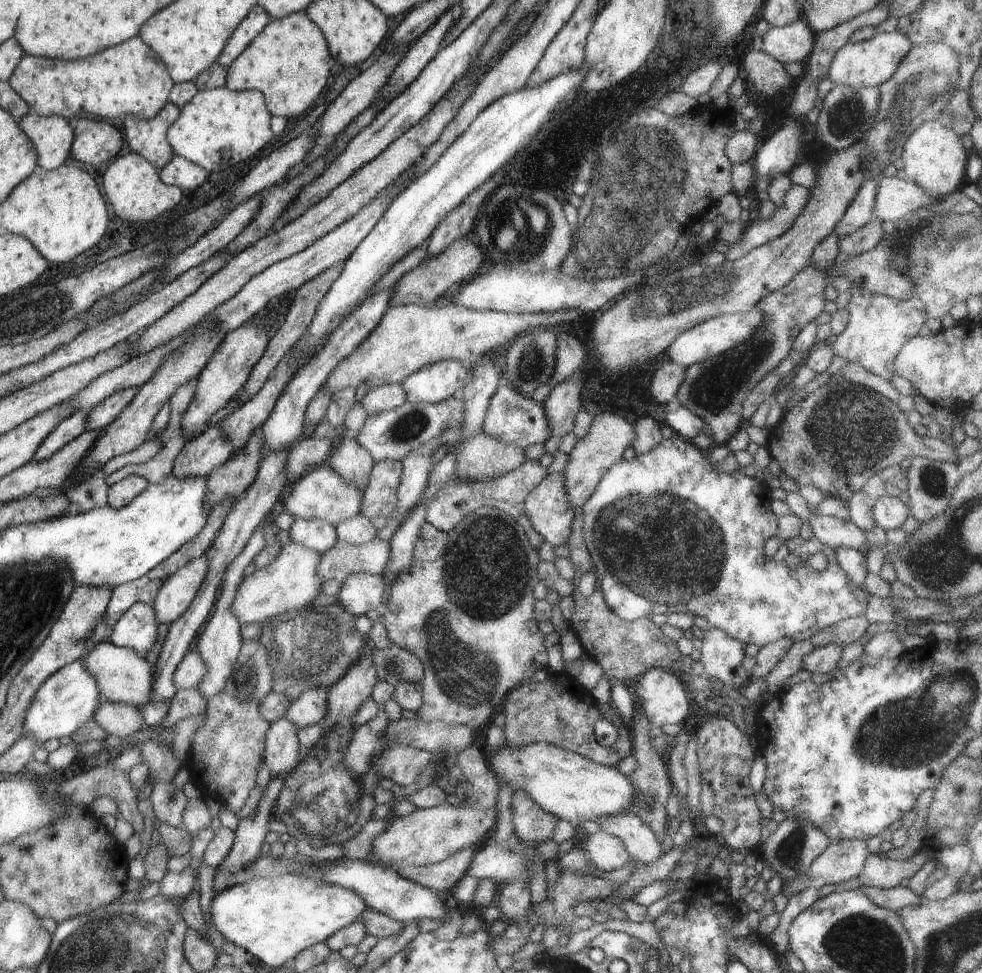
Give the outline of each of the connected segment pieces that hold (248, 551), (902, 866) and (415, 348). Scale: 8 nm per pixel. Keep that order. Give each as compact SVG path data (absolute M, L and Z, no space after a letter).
M261 525L256 528L256 532L248 540L248 544L244 546L244 550L228 564L226 572L223 575L224 580L221 581L222 593L220 594L220 598L214 604L214 610L210 614L210 620L206 622L206 628L202 630L202 634L199 635L196 643L193 645L193 649L203 656L209 667L208 676L204 678L203 684L195 688L195 690L202 692L206 696L206 700L209 700L212 696L216 696L218 692L224 689L226 680L228 680L230 674L232 674L232 670L234 670L234 666L236 666L236 660L242 647L242 637L241 623L238 620L238 616L234 614L234 610L232 610L234 608L232 604L234 604L236 594L240 590L240 584L242 584L242 580L245 578L244 572L246 567L254 561L260 550L264 550L268 546L264 527L264 525Z
M926 848L910 860L894 860L886 855L869 855L859 875L862 887L895 888L904 878L914 877L926 862L933 859L933 854L934 851Z
M455 303L446 306L432 304L430 307L390 306L376 329L330 372L323 387L330 394L336 394L344 388L356 389L361 384L370 390L388 384L401 384L418 370L444 360L460 360L472 369L480 365L486 357L492 356L494 350L519 335L527 334L540 326L557 328L577 320L580 316L582 314L578 310L518 314L473 310Z

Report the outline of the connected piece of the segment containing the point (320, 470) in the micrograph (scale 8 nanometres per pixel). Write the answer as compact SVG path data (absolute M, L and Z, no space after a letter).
M326 466L313 468L300 480L291 483L288 496L283 498L284 511L292 514L294 519L322 520L336 527L340 522L354 518L363 512L365 490L358 490L356 484L346 483L336 470Z

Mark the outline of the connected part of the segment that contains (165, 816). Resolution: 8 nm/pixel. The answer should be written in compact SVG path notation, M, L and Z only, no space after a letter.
M151 782L151 784L152 794L149 800L152 802L158 822L170 824L173 828L182 828L186 804L188 804L188 798L183 790L173 782L160 782L160 784Z

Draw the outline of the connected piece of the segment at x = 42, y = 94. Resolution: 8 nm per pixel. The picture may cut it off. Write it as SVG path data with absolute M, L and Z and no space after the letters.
M130 38L120 46L82 60L65 61L24 54L8 82L30 105L32 112L69 119L80 112L98 118L126 114L151 119L170 102L170 92L175 84L160 57L140 38Z

